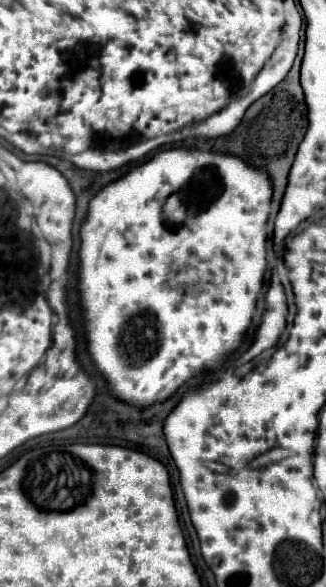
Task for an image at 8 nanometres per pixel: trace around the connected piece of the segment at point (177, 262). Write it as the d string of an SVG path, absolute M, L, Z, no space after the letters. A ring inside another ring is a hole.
M183 146L161 149L153 159L147 163L131 169L119 181L107 185L93 197L89 203L89 215L81 229L81 279L79 289L83 293L85 317L87 317L87 339L89 339L89 353L95 361L95 367L105 375L111 385L113 395L121 401L131 405L153 405L157 401L169 399L189 377L193 377L201 369L215 369L223 363L225 355L229 355L243 339L245 331L251 325L255 313L255 301L261 291L263 271L265 271L265 223L269 217L269 203L271 203L271 181L267 173L261 169L249 167L243 159L223 153L205 153L197 149Z

